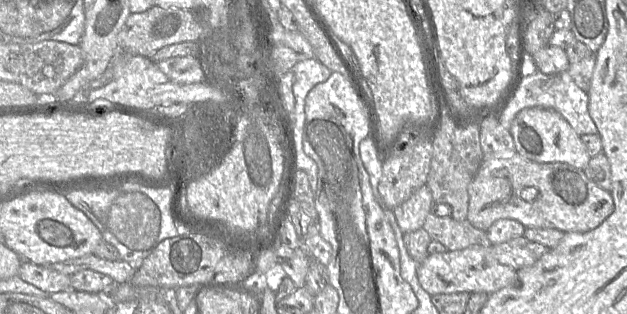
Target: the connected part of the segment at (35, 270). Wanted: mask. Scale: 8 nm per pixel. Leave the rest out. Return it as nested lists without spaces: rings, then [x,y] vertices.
[[[22,261],[17,276],[47,294],[71,289],[69,275],[29,261]]]

